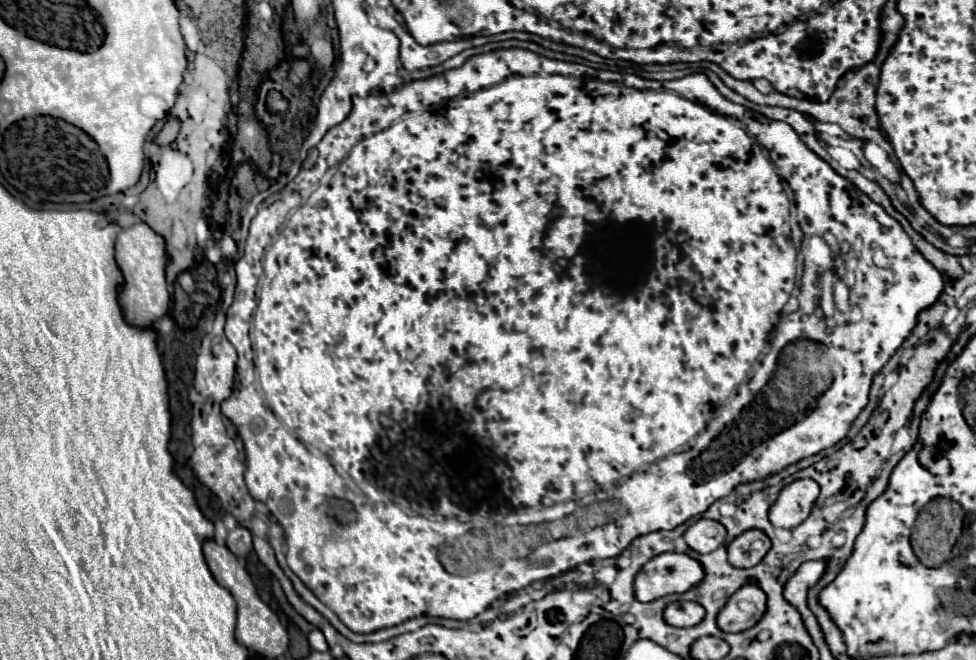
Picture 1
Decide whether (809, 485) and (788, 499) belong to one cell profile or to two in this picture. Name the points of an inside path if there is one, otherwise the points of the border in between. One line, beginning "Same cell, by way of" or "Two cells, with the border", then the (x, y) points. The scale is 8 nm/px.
Same cell, by way of (806, 491)

